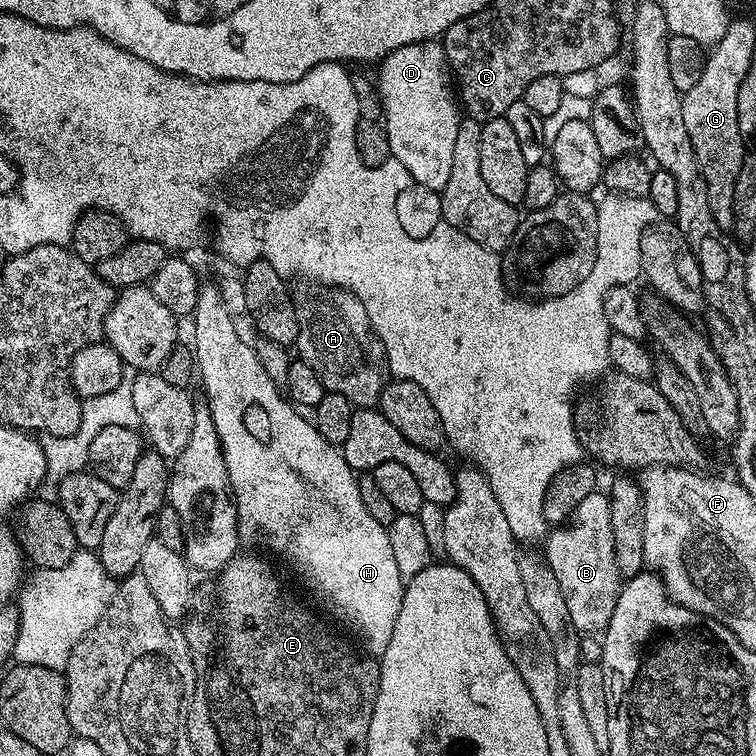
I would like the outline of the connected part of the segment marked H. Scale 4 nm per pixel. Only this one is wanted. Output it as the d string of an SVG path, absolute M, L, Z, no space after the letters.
M201 283L198 306L191 314L190 323L196 335L194 355L198 384L204 387L204 396L208 399L206 407L214 418L226 474L230 474L239 539L241 536L248 544L261 544L293 560L300 567L305 582L324 603L325 610L349 624L373 652L369 652L373 657L383 656L386 646L390 646L390 634L394 634L394 622L398 622L398 610L402 610L406 582L398 574L398 562L394 562L394 546L390 546L387 527L374 522L362 503L357 473L346 462L343 451L326 442L326 438L318 434L315 423L309 417L307 420L304 417L307 415L286 398L277 381L266 374L262 362L258 362L255 347L240 340L237 321L230 310L226 310L215 283Z

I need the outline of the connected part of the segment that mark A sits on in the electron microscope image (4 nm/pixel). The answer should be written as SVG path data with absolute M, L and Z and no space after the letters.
M308 286L305 292L296 292L294 296L296 317L298 318L298 338L294 348L298 350L299 359L305 360L322 378L325 392L342 394L356 408L376 408L380 402L380 395L390 379L388 358L384 354L380 339L372 330L372 323L368 312L364 309L361 300L350 291L342 288L329 288L327 286Z

